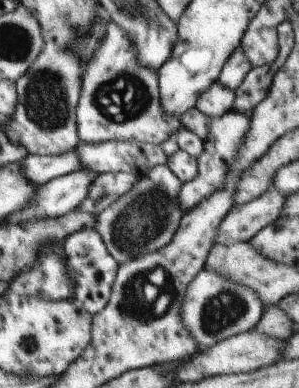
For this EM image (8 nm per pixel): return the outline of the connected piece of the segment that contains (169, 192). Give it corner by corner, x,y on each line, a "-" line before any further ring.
155,166
147,176
138,177
132,191
97,214
97,228
109,251
120,264
164,248
176,236
183,219
180,191
184,183
168,166

